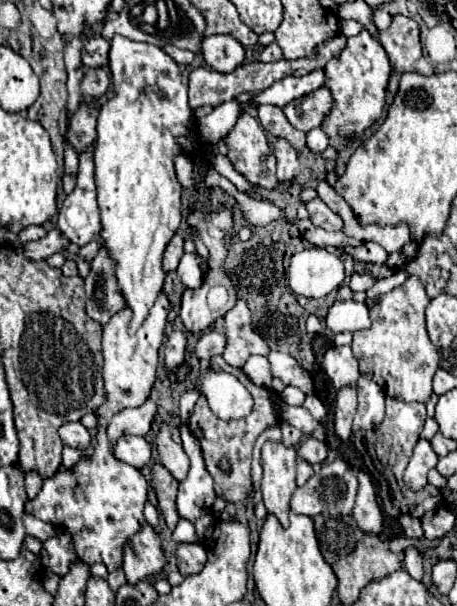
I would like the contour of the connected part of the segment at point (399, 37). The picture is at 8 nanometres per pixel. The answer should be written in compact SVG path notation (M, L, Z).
M395 16L391 26L387 30L383 30L379 34L379 42L381 46L385 48L389 60L391 60L391 80L389 80L389 92L397 92L399 88L399 80L405 72L421 72L425 76L431 76L435 74L433 70L433 64L423 56L423 50L421 50L421 38L419 38L419 24L413 20L413 18L407 18L407 16Z

